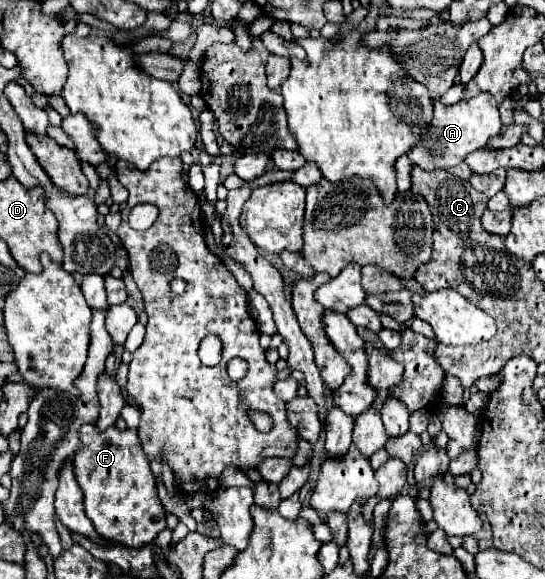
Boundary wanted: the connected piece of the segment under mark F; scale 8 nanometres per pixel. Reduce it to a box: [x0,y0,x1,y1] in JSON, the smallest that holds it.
[73,425,167,547]

